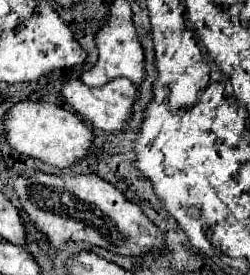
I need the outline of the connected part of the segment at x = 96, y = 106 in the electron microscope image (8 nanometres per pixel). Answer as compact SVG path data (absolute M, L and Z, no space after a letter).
M68 77L62 83L62 95L64 95L66 103L76 113L80 113L82 117L90 119L96 129L102 129L106 133L118 133L118 131L124 129L124 125L126 125L126 121L130 117L130 107L132 107L132 103L136 99L136 87L126 77L114 77L112 81L108 81L102 87L88 87L80 79Z

